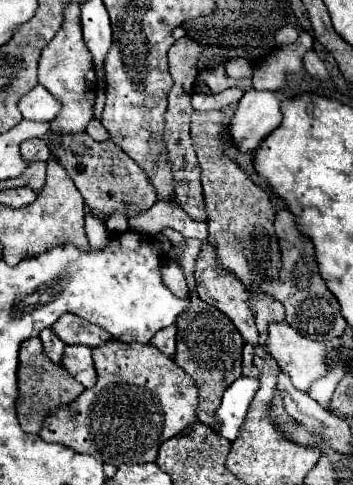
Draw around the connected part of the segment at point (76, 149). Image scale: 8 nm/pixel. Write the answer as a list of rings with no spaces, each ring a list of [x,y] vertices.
[[[87,133],[51,135],[51,149],[57,153],[75,187],[83,195],[85,205],[95,215],[111,217],[115,211],[119,211],[129,219],[147,211],[157,201],[155,189],[147,181],[143,169],[135,161],[131,161],[131,157],[127,157],[127,153],[123,153],[113,141],[99,143],[93,141]]]

